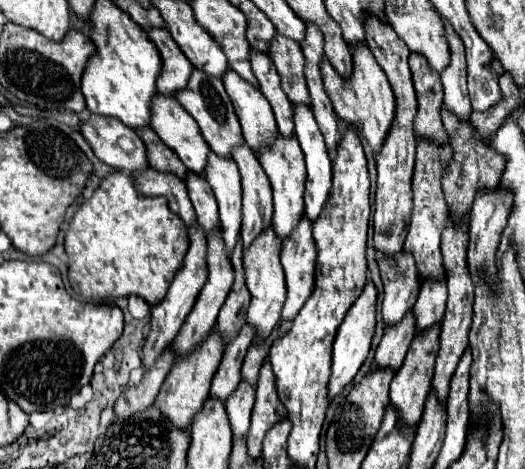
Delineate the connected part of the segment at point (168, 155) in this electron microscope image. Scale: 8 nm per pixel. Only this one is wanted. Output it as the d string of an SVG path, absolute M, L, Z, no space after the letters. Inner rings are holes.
M142 128L138 136L146 144L146 154L148 154L148 164L160 172L172 172L178 178L186 176L186 166L178 160L178 156L156 136L152 128Z

